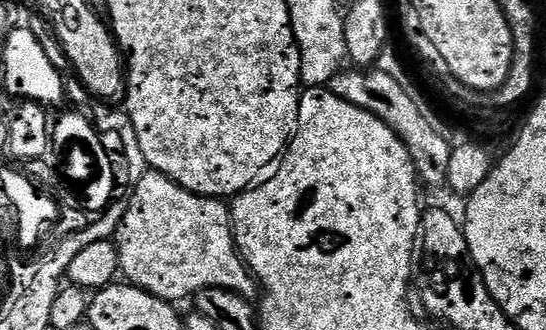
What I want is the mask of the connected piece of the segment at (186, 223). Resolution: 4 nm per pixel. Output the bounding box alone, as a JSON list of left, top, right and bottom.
[115,169,259,304]

